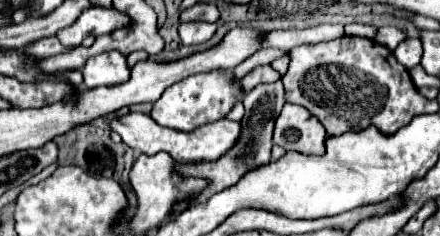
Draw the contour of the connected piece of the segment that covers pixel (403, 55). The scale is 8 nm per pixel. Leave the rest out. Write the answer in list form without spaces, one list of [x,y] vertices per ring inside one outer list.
[[[404,39],[402,43],[398,43],[398,47],[394,49],[394,57],[406,67],[416,67],[420,63],[422,57],[422,43],[420,39]]]

